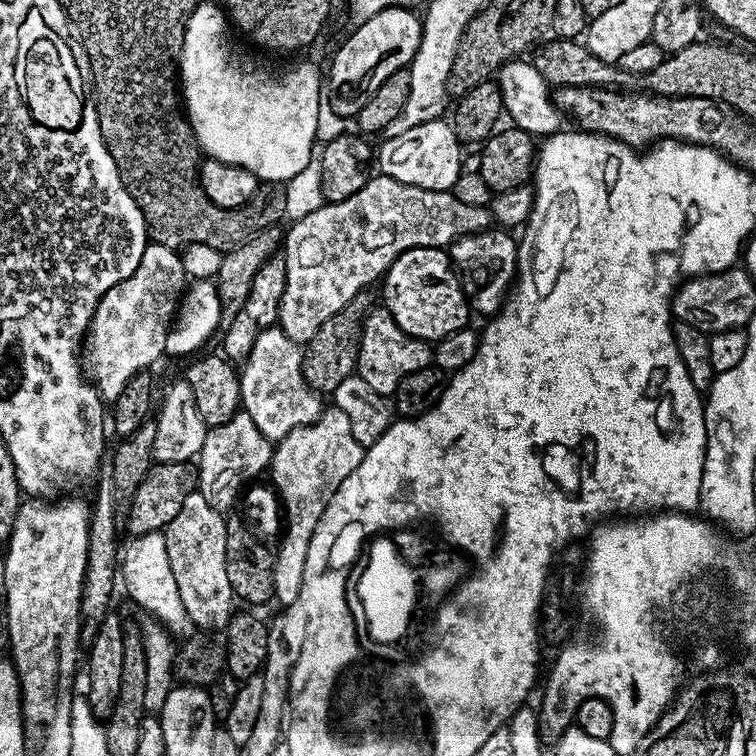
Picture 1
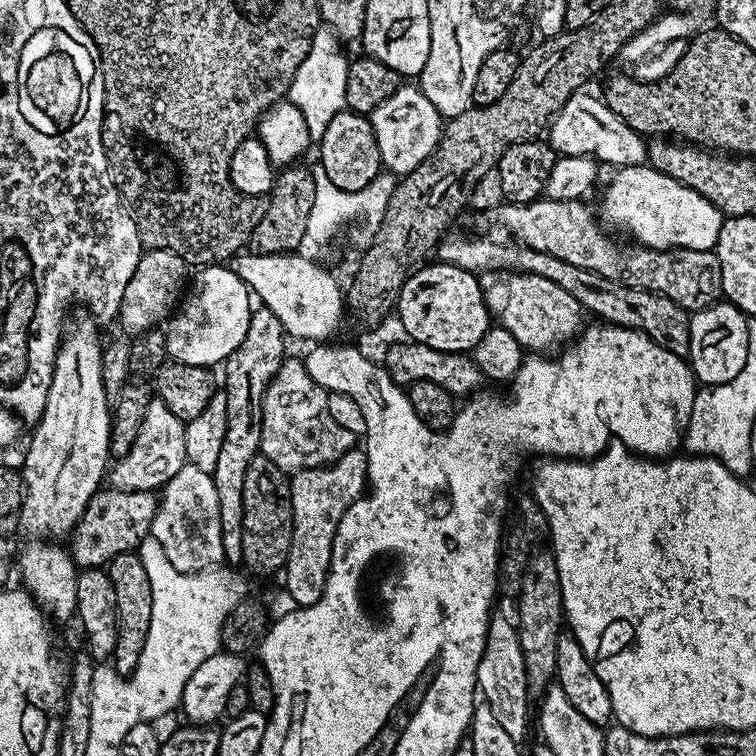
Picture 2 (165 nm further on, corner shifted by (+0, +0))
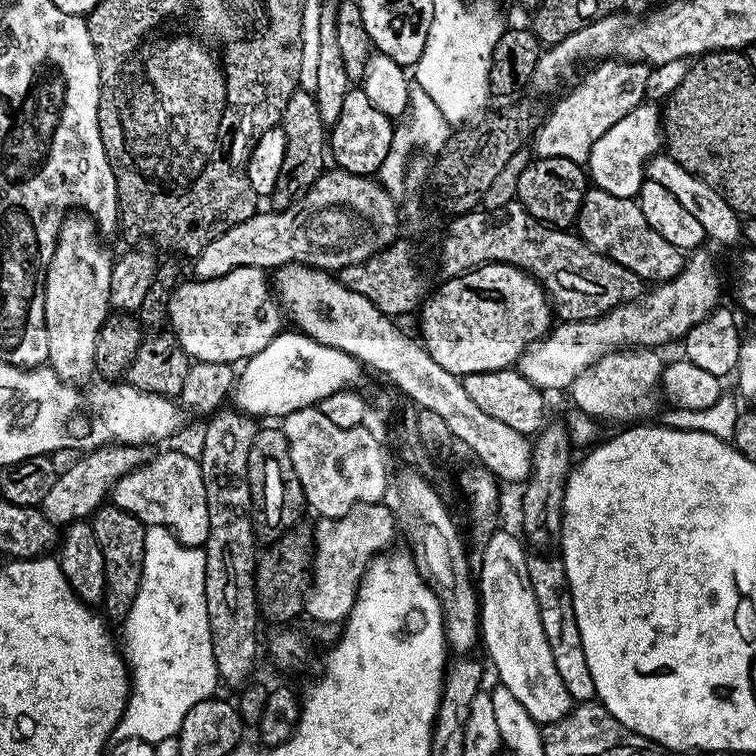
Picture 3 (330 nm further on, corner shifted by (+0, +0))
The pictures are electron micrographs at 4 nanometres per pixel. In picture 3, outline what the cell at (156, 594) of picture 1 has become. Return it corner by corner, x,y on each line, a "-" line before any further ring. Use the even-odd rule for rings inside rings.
147,527
144,537
146,538
146,554
142,562
142,582
138,594
134,598
134,606
130,606
128,617
122,621
122,628
124,628
122,655
130,673
128,705
122,714
122,718
116,724
116,729
112,732
112,740
142,738
142,742
150,742
155,746
158,742
179,733
182,718
186,718
186,714
190,714
190,710
194,710
194,706
198,706
198,702
209,699
215,693
212,691
215,690
216,684
218,685
218,677
216,675
216,663
214,662
212,635
210,634
210,618
206,614
206,554
203,548
191,548
182,542
178,542
178,538
174,538
174,534
170,530
166,530
165,527

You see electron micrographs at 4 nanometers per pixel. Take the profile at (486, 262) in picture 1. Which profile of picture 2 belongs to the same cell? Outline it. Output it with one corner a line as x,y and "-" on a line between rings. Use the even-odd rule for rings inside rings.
493,270
479,273
478,279
486,306
489,310
495,310
495,323
510,330
510,334
514,334
514,338
520,343
521,349
529,353
548,354
551,353
551,348
563,349
581,335
585,327
586,310
580,305
578,298
574,298
574,294
566,294
562,286
550,282
548,278
529,272
-
511,292
516,292
516,308
504,308

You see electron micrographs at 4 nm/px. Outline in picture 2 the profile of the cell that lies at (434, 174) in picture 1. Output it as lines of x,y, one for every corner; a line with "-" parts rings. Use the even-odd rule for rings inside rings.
401,86
382,106
370,114
374,138
378,142
380,163
389,173
397,177
414,171
438,146
442,131
442,117
439,110
422,94
419,87

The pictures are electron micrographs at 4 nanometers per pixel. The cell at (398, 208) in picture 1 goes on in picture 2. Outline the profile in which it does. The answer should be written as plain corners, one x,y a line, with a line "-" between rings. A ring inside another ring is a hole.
541,198
525,204
500,202
497,208
484,212
477,218
480,228
497,228
515,243
562,258
570,266
602,274
610,282
618,282
627,288
641,288
657,292
660,296
678,302
690,314
709,308
721,299
722,269
715,251
690,250
689,248
623,248
600,229
597,213
587,208
584,200
549,200

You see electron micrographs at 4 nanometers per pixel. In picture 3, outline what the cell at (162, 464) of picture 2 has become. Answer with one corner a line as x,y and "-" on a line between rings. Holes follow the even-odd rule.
104,445
91,449
78,459
70,468
57,475
54,486
46,494
42,505
44,517
57,526
66,526
73,520
87,519
101,507
113,484
150,458
149,449
141,445

